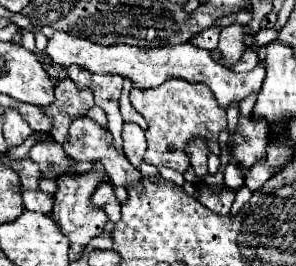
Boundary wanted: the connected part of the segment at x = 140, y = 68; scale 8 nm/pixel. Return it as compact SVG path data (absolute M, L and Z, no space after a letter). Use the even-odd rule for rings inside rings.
M56 32L48 40L46 54L58 66L66 68L70 64L76 64L76 66L80 66L80 68L84 68L92 74L118 74L122 78L128 78L134 88L142 88L142 90L158 88L162 82L166 82L170 78L200 82L200 84L206 84L214 92L214 96L216 96L216 100L222 108L228 108L230 102L240 102L248 94L258 94L260 84L264 82L264 64L262 62L252 72L236 74L236 72L230 72L226 66L214 62L208 50L196 48L190 42L176 44L176 46L160 46L160 48L100 46L100 44L92 44L84 38L68 36L66 32Z

